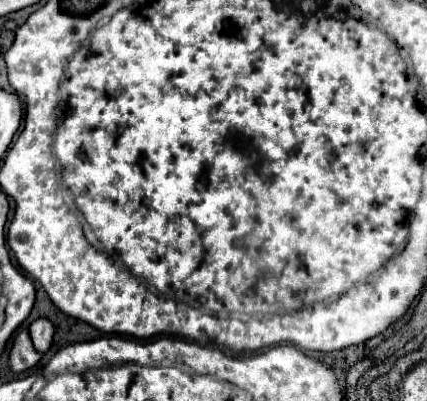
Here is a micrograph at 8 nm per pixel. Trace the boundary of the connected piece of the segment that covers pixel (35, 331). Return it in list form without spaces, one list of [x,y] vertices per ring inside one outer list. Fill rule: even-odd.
[[[37,319],[31,323],[29,327],[29,335],[33,341],[33,347],[37,349],[37,353],[45,353],[53,341],[53,323],[49,319]]]

